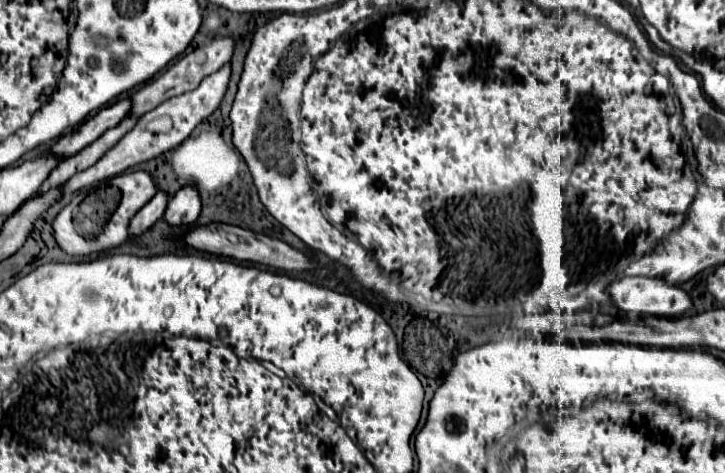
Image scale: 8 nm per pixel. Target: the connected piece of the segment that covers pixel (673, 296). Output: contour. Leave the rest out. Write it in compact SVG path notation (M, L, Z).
M626 276L614 280L606 288L612 304L624 312L652 314L652 316L682 316L690 306L690 296L664 280Z

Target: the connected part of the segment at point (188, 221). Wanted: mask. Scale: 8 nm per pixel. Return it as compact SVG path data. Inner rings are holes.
M194 186L180 188L170 200L164 212L164 220L170 226L192 226L200 216L200 196Z

